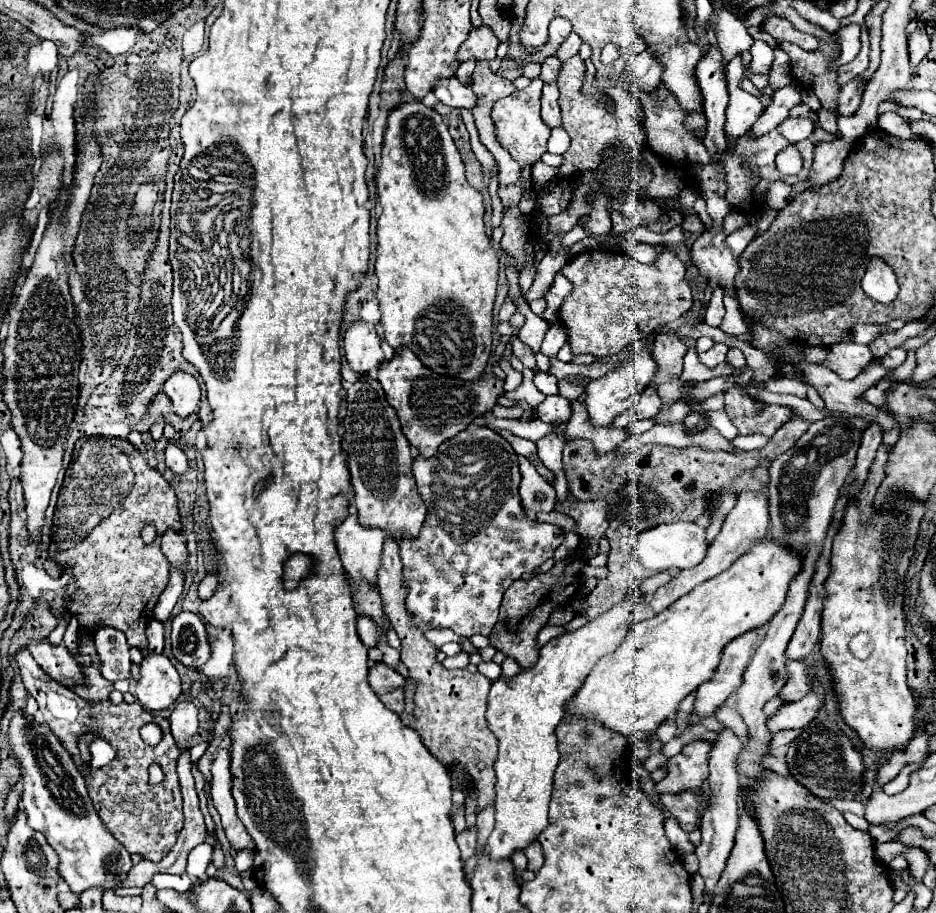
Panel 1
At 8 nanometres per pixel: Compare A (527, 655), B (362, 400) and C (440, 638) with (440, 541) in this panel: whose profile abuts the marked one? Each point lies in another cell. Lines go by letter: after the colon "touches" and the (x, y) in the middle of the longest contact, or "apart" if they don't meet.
A: touches (501, 603)
B: touches (421, 500)
C: touches (445, 628)

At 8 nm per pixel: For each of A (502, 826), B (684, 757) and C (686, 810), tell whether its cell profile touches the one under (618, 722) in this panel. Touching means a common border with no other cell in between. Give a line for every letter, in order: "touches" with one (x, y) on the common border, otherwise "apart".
A: touches (601, 657)
B: apart
C: apart

